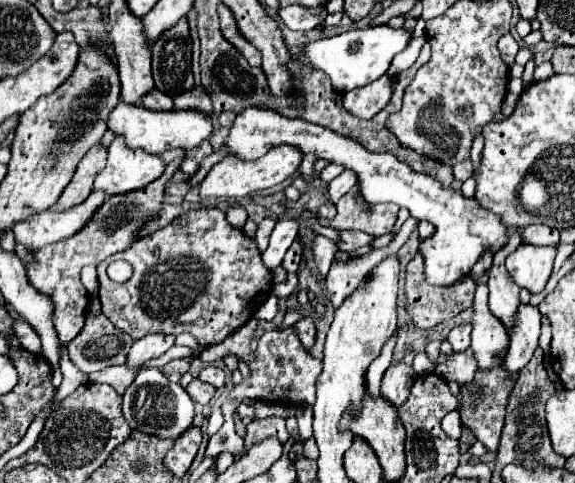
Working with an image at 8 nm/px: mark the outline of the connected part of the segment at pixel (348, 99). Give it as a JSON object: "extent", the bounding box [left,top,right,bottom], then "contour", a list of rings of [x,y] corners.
{"extent":[343,76,393,120],"contour":[[[383,76],[371,82],[369,86],[347,92],[343,96],[343,108],[347,108],[347,112],[351,112],[357,118],[371,120],[377,112],[381,112],[387,106],[387,102],[391,100],[391,94],[393,94],[391,80],[389,76]]]}

